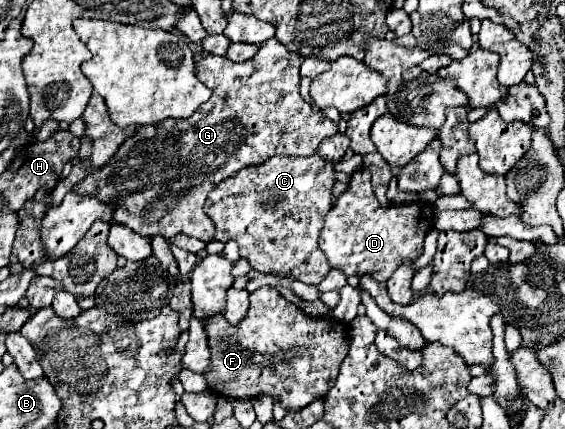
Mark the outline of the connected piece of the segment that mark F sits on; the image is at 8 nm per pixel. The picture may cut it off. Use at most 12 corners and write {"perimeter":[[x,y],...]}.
{"perimeter":[[272,287],[232,327],[208,319],[208,387],[324,397],[348,355],[348,327],[310,317]]}

